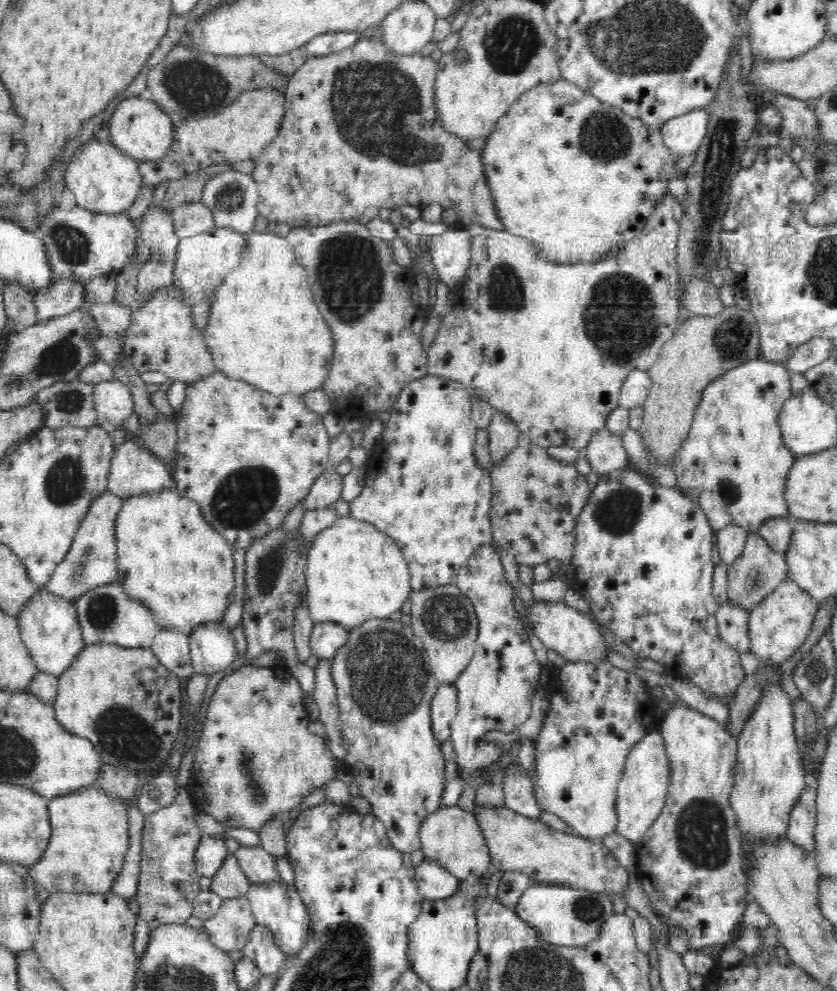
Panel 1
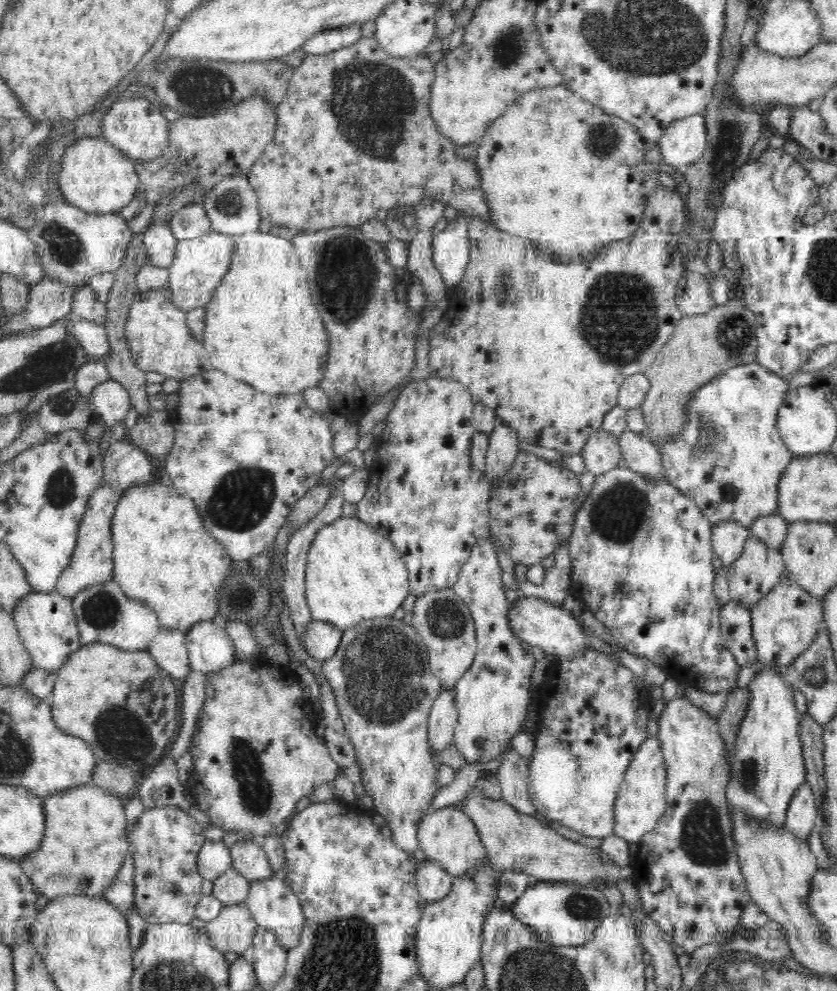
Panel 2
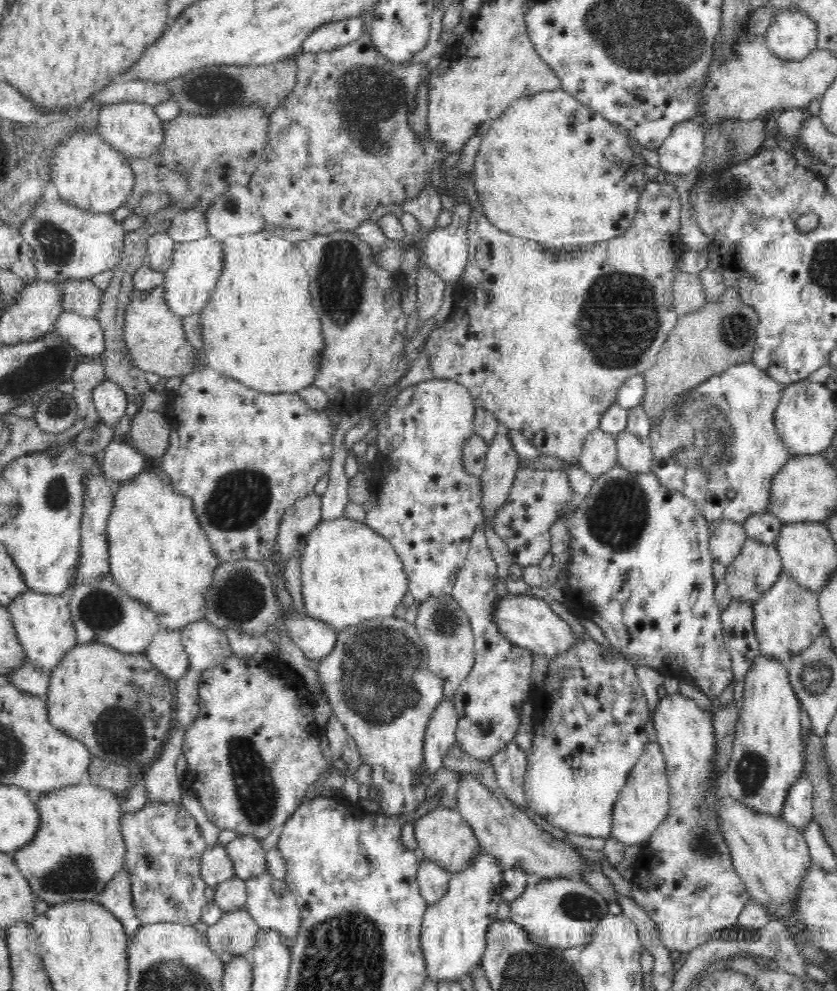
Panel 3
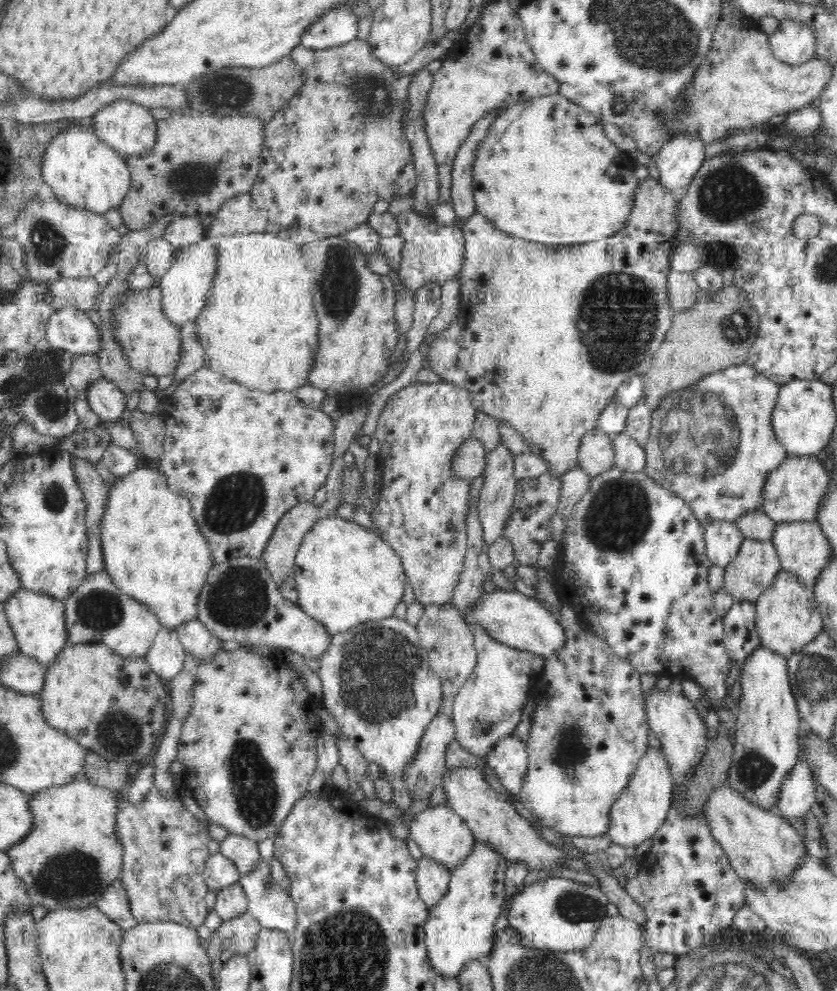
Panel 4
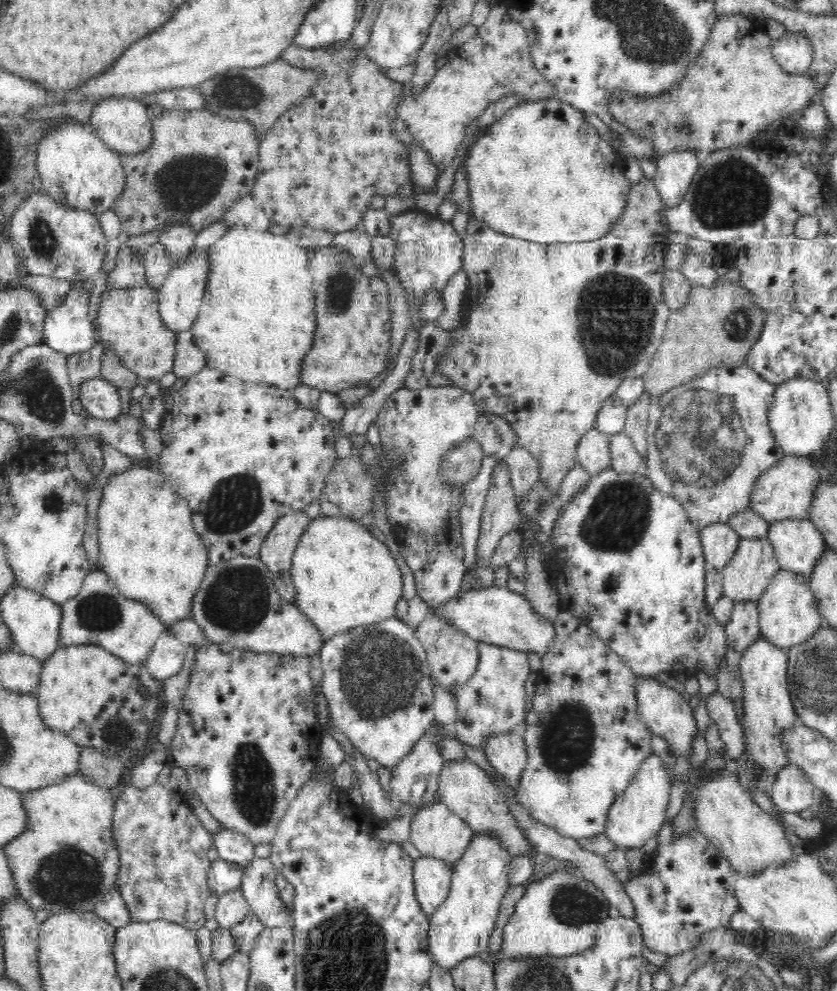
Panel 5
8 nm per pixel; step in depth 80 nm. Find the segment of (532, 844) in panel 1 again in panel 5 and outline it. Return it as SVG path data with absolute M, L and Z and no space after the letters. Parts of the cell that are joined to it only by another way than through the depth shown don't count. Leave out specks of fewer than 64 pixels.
M467 758L446 763L440 772L437 791L441 798L440 802L448 806L454 814L463 818L476 836L482 836L482 834L496 836L508 849L510 855L530 853L534 857L534 862L538 862L536 858L538 858L539 852L535 852L533 846L526 841L526 835L522 833L522 828L518 827L513 814L509 811L503 793L498 790L482 768Z

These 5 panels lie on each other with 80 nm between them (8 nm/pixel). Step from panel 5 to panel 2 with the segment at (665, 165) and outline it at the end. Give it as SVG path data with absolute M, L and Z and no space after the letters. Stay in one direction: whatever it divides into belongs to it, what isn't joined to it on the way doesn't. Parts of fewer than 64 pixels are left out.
M698 113L669 123L658 143L663 162L682 171L702 156L706 141L705 115Z

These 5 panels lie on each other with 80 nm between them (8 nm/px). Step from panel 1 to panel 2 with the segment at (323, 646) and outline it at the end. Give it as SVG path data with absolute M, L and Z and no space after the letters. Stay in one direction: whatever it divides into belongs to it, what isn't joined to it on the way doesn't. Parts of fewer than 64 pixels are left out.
M312 621L301 636L305 657L312 656L319 661L332 658L341 643L343 630L326 621Z

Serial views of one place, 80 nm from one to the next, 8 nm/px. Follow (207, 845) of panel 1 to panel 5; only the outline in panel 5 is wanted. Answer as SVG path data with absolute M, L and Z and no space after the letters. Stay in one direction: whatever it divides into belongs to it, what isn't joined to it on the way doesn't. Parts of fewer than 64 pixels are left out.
M216 858L208 870L208 886L212 893L222 896L240 889L243 874L244 871L235 863Z

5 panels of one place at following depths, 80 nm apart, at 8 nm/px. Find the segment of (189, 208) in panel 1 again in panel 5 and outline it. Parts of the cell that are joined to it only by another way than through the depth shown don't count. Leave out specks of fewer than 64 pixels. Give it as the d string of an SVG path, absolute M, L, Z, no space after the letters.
M175 225L164 229L157 242L166 247L174 265L178 265L191 254L196 242L196 231L192 231L190 225Z

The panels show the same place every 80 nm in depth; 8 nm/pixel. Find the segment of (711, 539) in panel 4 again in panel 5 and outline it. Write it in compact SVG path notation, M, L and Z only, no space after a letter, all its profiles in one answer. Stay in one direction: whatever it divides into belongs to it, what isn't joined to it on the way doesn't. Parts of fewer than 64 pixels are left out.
M726 522L705 526L699 534L705 564L708 568L723 569L736 552L741 536Z

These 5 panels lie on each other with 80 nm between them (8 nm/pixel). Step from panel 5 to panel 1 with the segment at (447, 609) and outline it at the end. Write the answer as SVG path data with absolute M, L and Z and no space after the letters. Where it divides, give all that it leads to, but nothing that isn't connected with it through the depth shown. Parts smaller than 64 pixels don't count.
M534 600L532 606L530 606L530 608L528 608L528 614L526 614L526 618L528 618L528 622L530 623L530 628L532 629L532 634L535 634L538 637L538 640L542 641L542 644L544 646L546 646L547 649L550 650L556 650L556 652L558 652L558 654L560 654L560 656L562 656L562 658L564 658L566 661L572 661L572 662L594 662L594 661L601 661L604 660L606 658L606 652L605 650L607 648L609 648L610 650L613 650L612 648L609 647L609 645L606 643L606 641L604 640L604 637L600 634L600 631L598 631L598 627L597 627L597 623L593 623L592 619L590 619L590 617L588 617L588 615L584 615L584 613L581 613L580 611L567 606L566 603L564 602L564 600L560 601L560 602L540 602L540 601L536 601Z

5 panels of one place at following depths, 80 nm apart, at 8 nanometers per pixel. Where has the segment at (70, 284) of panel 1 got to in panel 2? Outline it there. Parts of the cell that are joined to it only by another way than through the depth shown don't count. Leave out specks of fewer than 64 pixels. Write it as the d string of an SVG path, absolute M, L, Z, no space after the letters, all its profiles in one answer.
M47 278L30 287L26 306L23 311L13 314L11 319L7 320L4 332L10 336L18 332L38 330L65 318L71 311L76 287Z

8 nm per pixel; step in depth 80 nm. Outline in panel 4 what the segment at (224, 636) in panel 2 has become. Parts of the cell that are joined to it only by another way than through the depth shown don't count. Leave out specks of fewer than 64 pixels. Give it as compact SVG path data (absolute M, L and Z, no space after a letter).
M197 618L174 629L187 653L194 655L197 663L209 661L218 651L224 651L224 640L214 636Z

